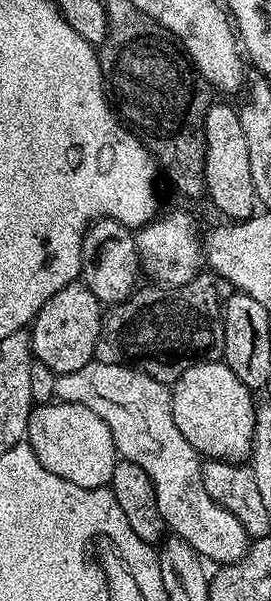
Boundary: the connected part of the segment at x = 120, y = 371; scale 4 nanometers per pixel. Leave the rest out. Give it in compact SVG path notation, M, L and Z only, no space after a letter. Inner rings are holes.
M97 360L84 364L84 368L76 368L67 374L57 375L54 390L54 398L57 401L80 404L96 412L96 416L106 421L119 455L125 461L134 462L140 468L144 468L144 472L152 480L154 491L157 493L158 514L165 520L173 535L183 538L197 554L210 562L211 560L216 562L215 564L239 562L246 557L252 539L246 533L244 524L240 524L240 520L236 520L232 512L228 512L223 506L216 504L212 496L208 496L202 479L203 459L194 451L192 444L188 444L188 440L180 436L180 428L176 428L176 420L172 420L170 395L171 391L152 376L142 374L131 366L104 364Z

